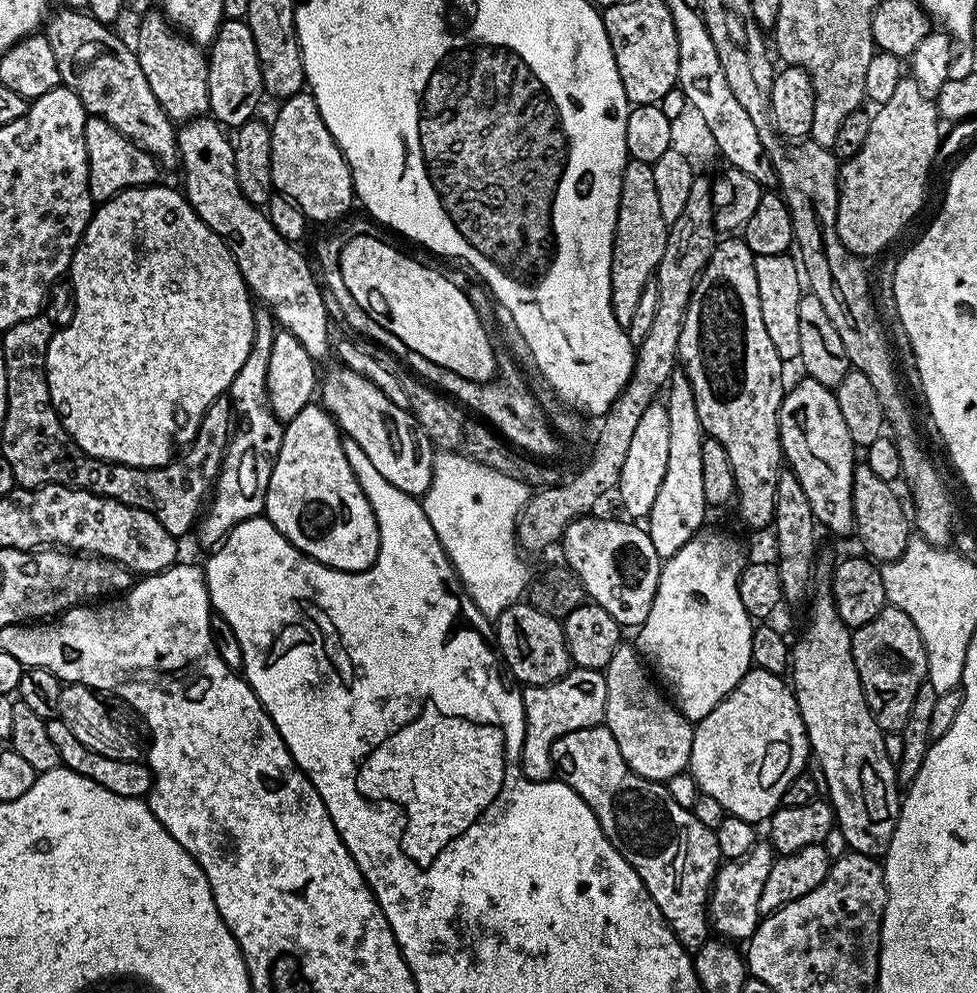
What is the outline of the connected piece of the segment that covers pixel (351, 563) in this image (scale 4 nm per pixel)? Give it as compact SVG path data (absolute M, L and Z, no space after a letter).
M319 403L308 404L284 424L282 446L272 462L263 515L298 551L326 566L343 572L365 572L375 562L380 549L380 531L374 510L358 486L354 470L350 470L350 462L346 462L346 454L342 454L342 433L336 421Z

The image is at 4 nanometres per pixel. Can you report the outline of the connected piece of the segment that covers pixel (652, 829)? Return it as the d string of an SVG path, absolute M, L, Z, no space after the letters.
M607 726L574 730L573 732L566 733L562 738L558 738L552 744L552 766L555 775L562 778L565 784L570 785L572 789L584 799L586 806L590 806L590 810L594 810L594 814L598 818L598 822L602 826L606 838L618 850L618 854L622 854L622 858L626 858L626 862L630 862L630 866L638 874L638 878L642 878L642 882L646 886L650 898L654 898L658 910L662 910L664 919L668 921L670 930L676 935L680 945L688 949L689 953L695 954L696 951L710 939L708 894L712 891L712 881L716 879L717 871L722 863L722 857L718 850L718 838L716 837L715 831L706 826L702 826L702 822L698 822L698 818L694 818L694 814L691 810L678 806L678 802L674 802L674 798L670 798L668 789L663 783L655 780L647 780L638 774L634 774L634 770L630 770L630 766L622 758L622 750L618 750L618 742L614 742L614 734L610 734L610 730Z

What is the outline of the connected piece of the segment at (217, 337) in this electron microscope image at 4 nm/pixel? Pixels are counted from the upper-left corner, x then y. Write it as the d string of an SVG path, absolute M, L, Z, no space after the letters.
M149 186L146 188L128 188L114 198L103 201L93 211L90 222L86 226L80 245L72 256L72 296L76 305L72 308L72 317L64 329L53 331L50 346L44 359L44 376L48 380L48 389L56 413L60 415L62 426L87 456L99 460L107 460L110 464L125 464L135 468L157 468L174 459L172 443L176 435L185 428L188 434L195 434L200 420L208 407L219 396L227 393L234 382L234 374L242 370L242 362L246 362L246 354L250 354L250 346L254 342L257 309L252 308L254 297L248 291L248 283L242 278L238 266L232 257L232 251L224 244L224 240L188 205L188 198L183 191L172 188Z

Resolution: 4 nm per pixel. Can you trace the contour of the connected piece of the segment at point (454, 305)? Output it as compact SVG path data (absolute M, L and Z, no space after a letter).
M375 234L359 236L348 240L348 252L344 252L344 280L348 280L348 288L356 292L356 300L380 320L380 324L388 324L396 336L404 336L412 348L420 348L432 360L440 360L440 364L449 364L456 372L464 372L464 376L488 376L492 372L494 340L488 337L480 316L468 296L452 280L447 280L440 272L403 256L396 248L391 248Z

